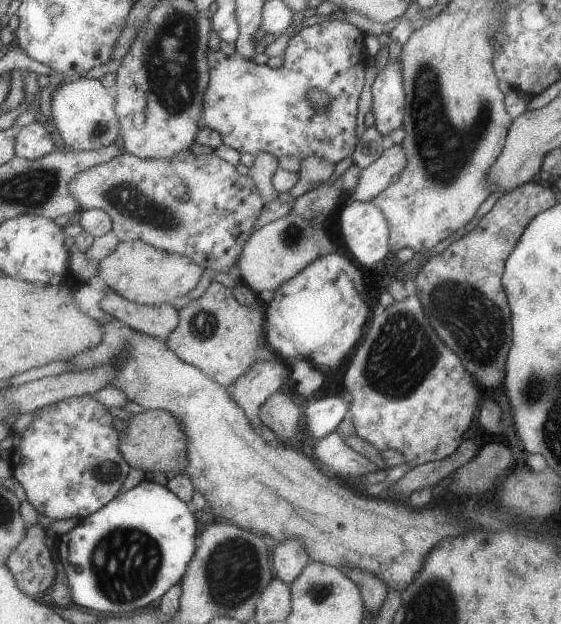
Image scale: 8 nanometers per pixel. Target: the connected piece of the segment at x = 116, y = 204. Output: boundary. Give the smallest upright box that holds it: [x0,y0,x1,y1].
[71,151,265,274]

